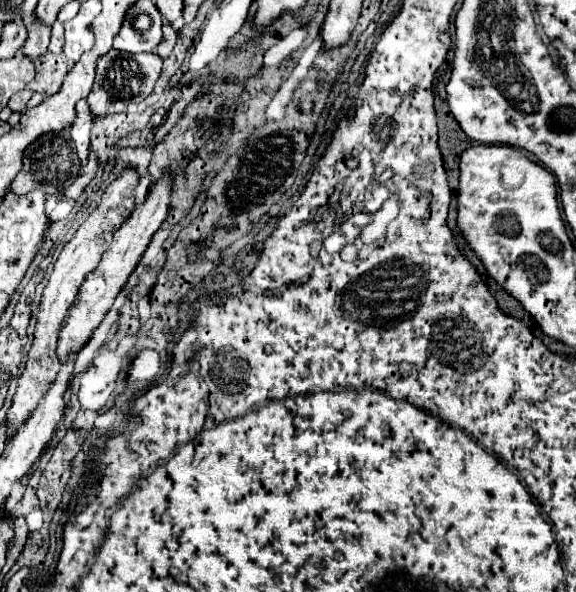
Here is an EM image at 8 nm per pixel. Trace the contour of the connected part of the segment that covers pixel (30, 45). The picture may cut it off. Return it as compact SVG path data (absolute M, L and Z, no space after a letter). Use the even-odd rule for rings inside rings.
M32 17L32 19L26 19L26 29L28 29L28 41L22 51L28 57L40 57L50 43L50 25L40 25L40 21Z

